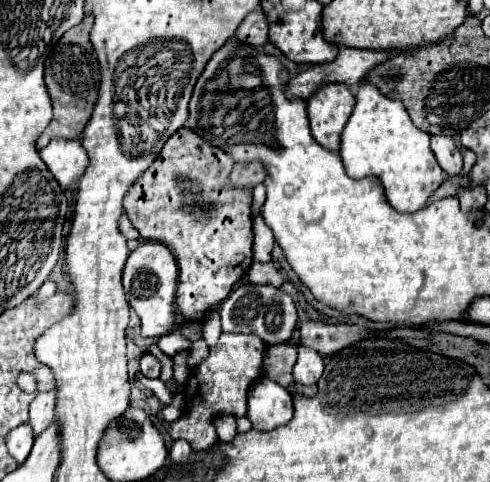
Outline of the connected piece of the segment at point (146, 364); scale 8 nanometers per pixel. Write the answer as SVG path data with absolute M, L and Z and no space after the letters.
M144 354L140 360L140 370L146 378L158 378L160 376L160 362L152 354Z

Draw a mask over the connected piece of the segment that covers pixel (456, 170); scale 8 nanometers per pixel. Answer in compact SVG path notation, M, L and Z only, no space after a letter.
M432 136L432 152L442 166L442 170L450 176L460 174L462 170L462 150L456 146L456 140L452 136Z

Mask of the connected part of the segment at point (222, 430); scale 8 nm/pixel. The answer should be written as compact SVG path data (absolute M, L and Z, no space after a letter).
M230 414L218 416L218 418L214 420L214 425L218 438L220 438L222 442L232 442L232 438L236 436L236 418L234 418L234 416L230 416Z

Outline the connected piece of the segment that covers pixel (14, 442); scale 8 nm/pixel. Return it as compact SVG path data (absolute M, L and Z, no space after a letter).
M28 422L16 426L14 430L6 434L6 448L18 464L22 464L28 458L32 444L34 444L34 436L32 436L32 428Z

